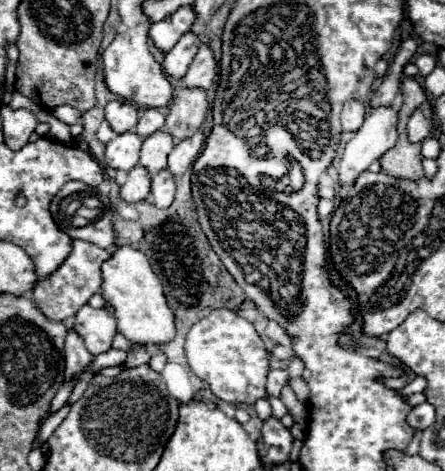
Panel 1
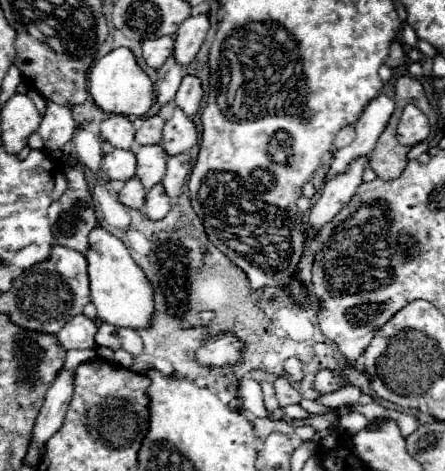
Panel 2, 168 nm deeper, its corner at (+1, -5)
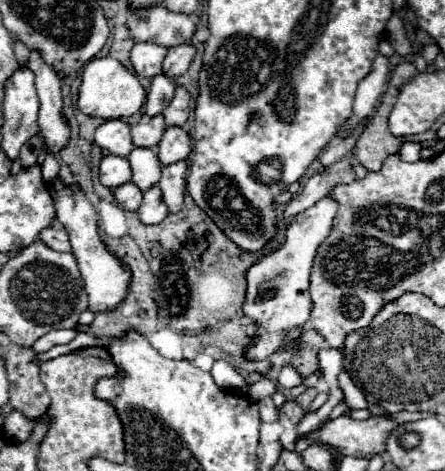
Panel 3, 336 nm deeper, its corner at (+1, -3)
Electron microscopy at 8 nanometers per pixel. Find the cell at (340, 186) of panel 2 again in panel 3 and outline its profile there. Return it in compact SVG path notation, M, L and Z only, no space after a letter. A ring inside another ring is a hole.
M325 195L321 201L317 201L291 221L285 233L285 241L277 251L263 255L259 263L255 263L247 271L247 303L243 305L243 313L263 327L263 331L253 335L253 347L247 349L249 359L265 359L279 347L287 345L287 335L309 319L309 273L313 267L317 247L331 231L337 209L337 201Z

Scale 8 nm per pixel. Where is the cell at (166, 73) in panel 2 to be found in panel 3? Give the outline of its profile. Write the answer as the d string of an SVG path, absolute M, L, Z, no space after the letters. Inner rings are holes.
M159 73L157 77L153 77L153 83L149 87L147 101L145 101L145 115L153 117L153 115L163 113L169 101L173 99L175 87L177 87L175 81L171 77L165 77L165 73Z

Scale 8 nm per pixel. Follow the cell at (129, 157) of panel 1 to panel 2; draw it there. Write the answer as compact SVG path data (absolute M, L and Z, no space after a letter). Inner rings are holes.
M119 151L113 153L113 165L109 169L109 165L103 165L103 171L109 179L121 179L121 181L129 181L131 177L135 177L135 155L133 151Z

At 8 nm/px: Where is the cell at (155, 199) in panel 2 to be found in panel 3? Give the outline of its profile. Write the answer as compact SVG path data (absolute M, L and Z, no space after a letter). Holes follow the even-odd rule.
M157 185L143 193L143 203L141 203L141 207L137 209L137 213L139 213L139 219L141 219L143 223L147 223L147 225L161 223L161 221L169 215L167 205L165 205L165 201L163 201L163 197L161 197L161 189L159 189Z

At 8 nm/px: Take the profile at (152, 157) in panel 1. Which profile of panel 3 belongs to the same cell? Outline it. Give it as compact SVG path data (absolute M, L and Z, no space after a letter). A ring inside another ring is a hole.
M135 147L129 153L129 163L133 169L133 177L131 181L141 189L149 189L153 185L157 185L159 177L161 177L161 161L157 157L157 153L153 149L147 147Z

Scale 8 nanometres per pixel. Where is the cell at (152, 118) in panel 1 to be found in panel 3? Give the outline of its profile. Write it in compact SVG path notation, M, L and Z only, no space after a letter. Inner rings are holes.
M163 115L149 117L149 119L143 119L143 121L135 123L135 125L131 127L131 135L133 135L135 147L155 149L157 143L161 141L161 135L163 135L165 127L167 127L167 125L165 125Z

